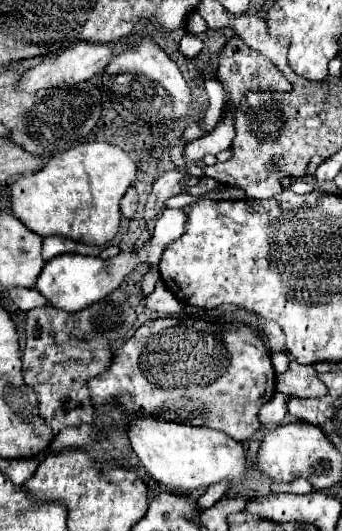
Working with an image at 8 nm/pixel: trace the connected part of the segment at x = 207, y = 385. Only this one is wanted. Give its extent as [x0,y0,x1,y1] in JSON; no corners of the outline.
[87,316,275,450]

